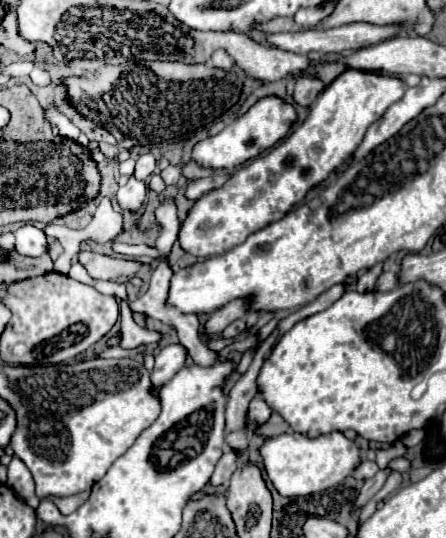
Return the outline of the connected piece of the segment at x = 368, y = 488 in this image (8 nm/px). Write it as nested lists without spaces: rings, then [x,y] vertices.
[[[385,467],[385,469],[379,469],[377,471],[377,475],[375,477],[371,477],[371,479],[367,479],[365,481],[365,485],[361,487],[361,491],[359,491],[359,495],[357,495],[357,499],[355,499],[355,503],[359,505],[359,507],[363,507],[383,485],[385,485],[385,481],[387,481],[387,477],[391,475],[391,469],[389,467]]]

